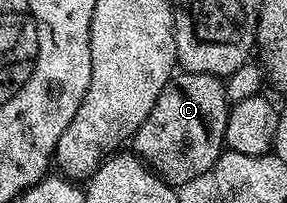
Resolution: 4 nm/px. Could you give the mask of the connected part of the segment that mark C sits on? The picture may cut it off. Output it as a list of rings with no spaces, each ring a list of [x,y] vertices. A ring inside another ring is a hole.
[[[174,72],[159,91],[151,115],[143,119],[131,139],[131,149],[154,173],[174,187],[210,172],[226,148],[225,132],[231,102],[225,97],[225,82],[202,73]]]

